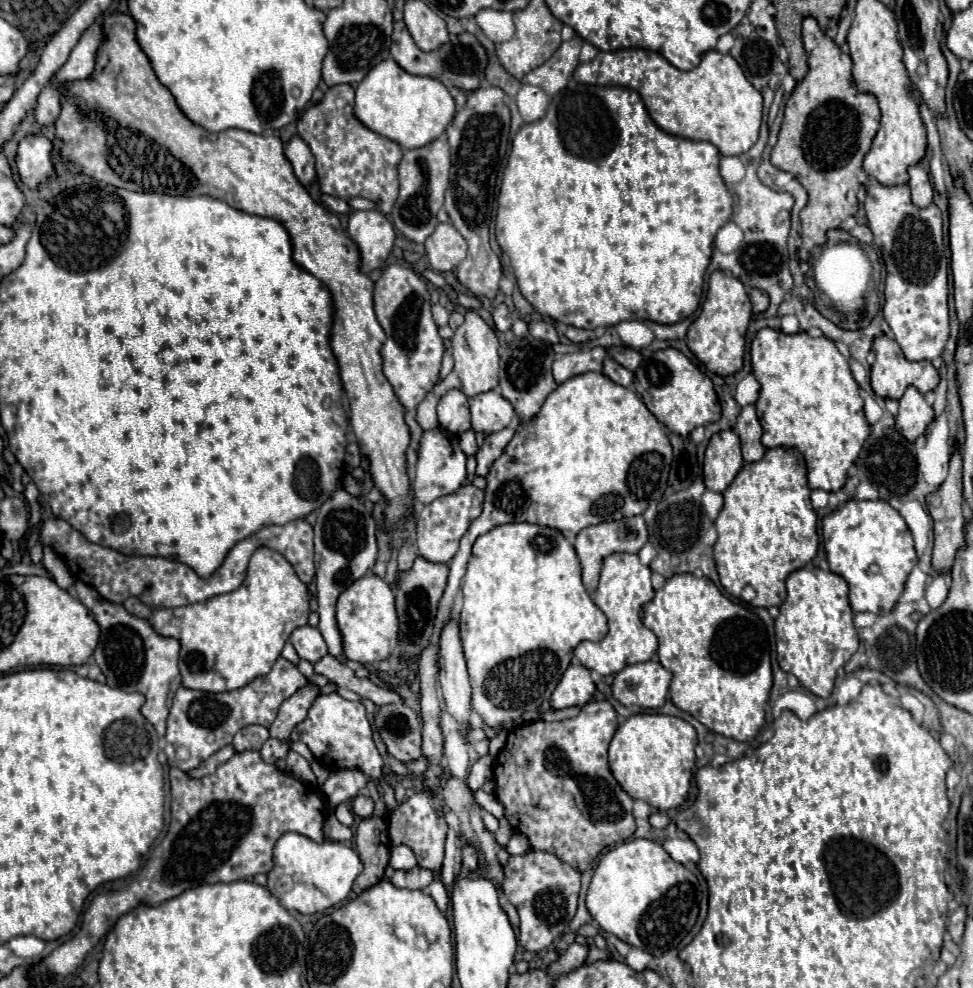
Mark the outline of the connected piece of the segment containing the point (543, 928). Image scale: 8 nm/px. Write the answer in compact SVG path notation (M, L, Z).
M530 849L524 855L510 855L504 867L502 889L520 915L520 943L528 951L542 951L568 931L570 921L576 915L576 903L580 893L580 871L570 863L560 861L548 851Z

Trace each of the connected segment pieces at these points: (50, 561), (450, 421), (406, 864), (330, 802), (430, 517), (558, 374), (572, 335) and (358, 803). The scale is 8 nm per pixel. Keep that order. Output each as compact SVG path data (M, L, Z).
M48 546L43 547L42 564L48 572L55 578L56 583L63 589L74 585L75 580L72 577L68 567L63 560L55 554Z
M450 389L438 401L438 423L456 435L470 429L468 397L460 389Z
M406 845L392 847L392 851L390 851L390 867L404 869L404 871L416 867L416 857L414 857L412 849L406 847Z
M338 769L338 771L332 771L330 777L320 785L320 791L326 805L334 809L342 801L352 799L366 783L368 783L368 777L362 771Z
M468 483L450 495L438 497L430 505L422 505L416 513L416 545L420 557L428 559L430 563L450 563L458 551L458 541L466 533L470 521L482 513L482 501L484 491Z
M594 347L588 351L578 351L578 353L568 353L568 355L556 357L554 365L552 365L554 379L556 379L556 383L564 383L566 379L570 379L574 375L588 373L588 371L600 371L604 357L606 357L604 347Z
M568 327L564 335L566 335L572 343L584 343L584 341L590 339L590 337L588 337L588 331L586 331L586 329L578 329L578 327Z
M356 795L356 799L352 799L352 811L358 815L358 817L362 817L362 819L366 819L366 817L370 817L372 815L372 811L374 811L374 801L368 797L368 795Z

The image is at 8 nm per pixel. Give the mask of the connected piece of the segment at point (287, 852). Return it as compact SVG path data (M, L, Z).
M284 833L274 847L274 867L268 873L268 889L288 911L294 909L302 915L312 915L342 903L360 873L362 863L354 849L338 841L314 843L300 833Z

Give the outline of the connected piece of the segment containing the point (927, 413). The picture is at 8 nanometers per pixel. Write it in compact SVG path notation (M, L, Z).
M908 387L900 399L896 431L900 431L900 435L904 435L910 443L914 443L920 435L924 435L932 419L934 419L932 407L924 401L924 397L914 387Z

